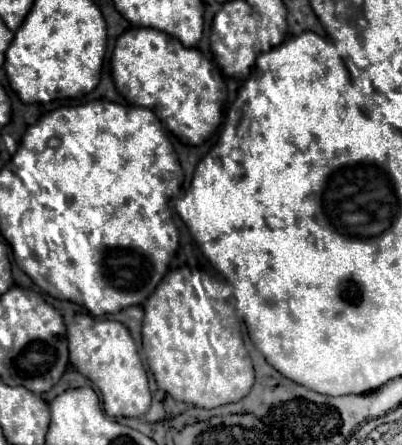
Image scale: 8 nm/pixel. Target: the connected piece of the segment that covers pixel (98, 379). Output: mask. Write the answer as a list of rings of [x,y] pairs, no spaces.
[[[75,315],[67,325],[70,364],[91,383],[99,394],[109,417],[139,417],[151,407],[151,391],[147,371],[139,357],[137,345],[129,329],[119,321],[95,319],[91,315]]]

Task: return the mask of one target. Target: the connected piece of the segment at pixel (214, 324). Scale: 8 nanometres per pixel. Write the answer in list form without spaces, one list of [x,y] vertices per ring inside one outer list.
[[[179,267],[169,271],[145,301],[145,367],[155,377],[159,389],[173,399],[201,409],[213,409],[241,401],[251,391],[255,383],[253,363],[241,337],[227,335],[229,331],[246,327],[243,317],[236,312],[234,298],[229,283],[199,269]]]

